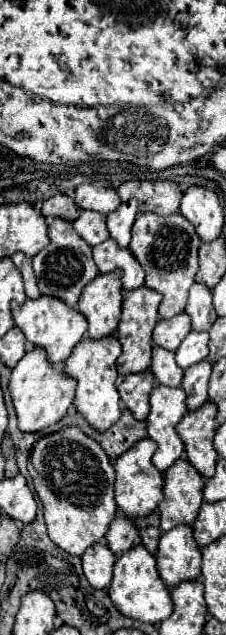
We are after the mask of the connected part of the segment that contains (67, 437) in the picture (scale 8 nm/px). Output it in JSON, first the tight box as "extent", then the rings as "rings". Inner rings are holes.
{"extent":[30,426,116,556],"rings":[[[64,426],[58,432],[46,434],[34,442],[30,462],[34,466],[30,476],[34,482],[36,494],[44,504],[44,522],[46,522],[50,540],[56,546],[60,546],[64,552],[72,556],[82,556],[88,546],[92,546],[94,542],[100,542],[106,536],[108,524],[116,516],[114,468],[108,454],[104,454],[104,448],[94,438],[84,434],[78,426]]]}

